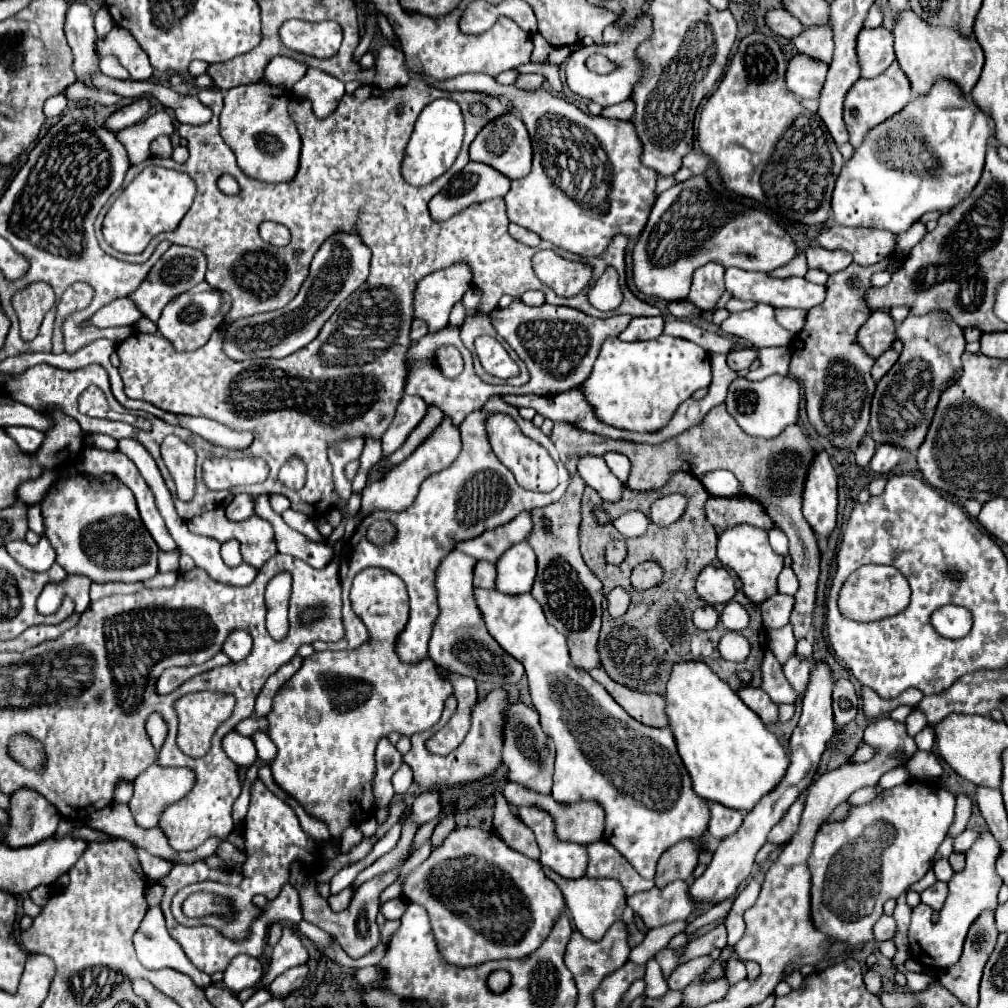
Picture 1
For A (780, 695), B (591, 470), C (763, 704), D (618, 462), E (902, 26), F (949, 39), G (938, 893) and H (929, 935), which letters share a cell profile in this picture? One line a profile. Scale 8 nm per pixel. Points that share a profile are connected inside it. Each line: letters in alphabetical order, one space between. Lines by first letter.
A
B
C
D
E F
G
H

